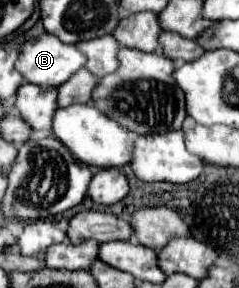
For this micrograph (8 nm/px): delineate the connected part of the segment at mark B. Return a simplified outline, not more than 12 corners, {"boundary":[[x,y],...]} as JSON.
{"boundary":[[53,34],[25,42],[25,82],[61,86],[87,56]]}

